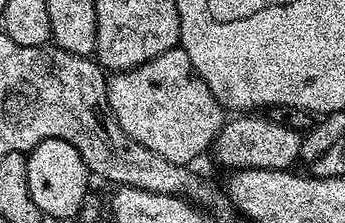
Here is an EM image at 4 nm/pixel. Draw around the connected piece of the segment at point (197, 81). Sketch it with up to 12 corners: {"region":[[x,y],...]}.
{"region":[[179,45],[108,84],[131,141],[196,164],[226,108]]}

